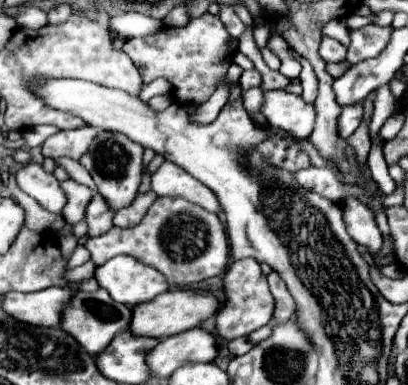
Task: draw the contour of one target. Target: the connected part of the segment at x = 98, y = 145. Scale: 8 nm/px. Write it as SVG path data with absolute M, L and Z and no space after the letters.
M98 130L98 138L94 138L94 142L90 144L90 150L80 158L80 164L90 172L90 176L96 182L98 192L106 198L112 210L120 210L134 200L140 186L142 170L144 170L142 152L144 148L132 142L130 138L126 138L124 134Z

